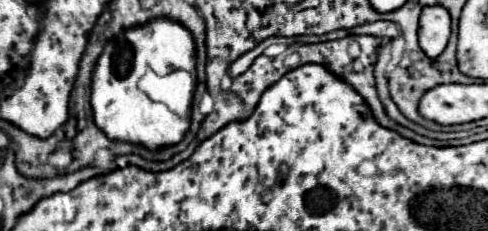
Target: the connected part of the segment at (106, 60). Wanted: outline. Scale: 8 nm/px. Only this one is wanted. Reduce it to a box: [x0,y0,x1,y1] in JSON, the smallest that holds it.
[92,16,196,150]

